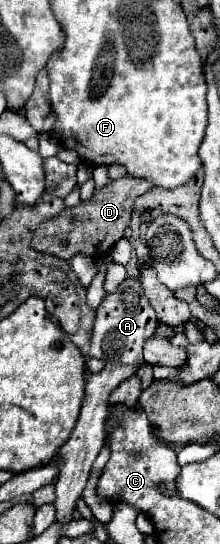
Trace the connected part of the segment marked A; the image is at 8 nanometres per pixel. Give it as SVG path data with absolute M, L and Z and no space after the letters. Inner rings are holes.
M126 278L116 294L108 294L100 308L96 310L96 320L94 320L94 330L92 330L92 340L90 340L90 358L100 358L104 360L104 370L100 370L94 376L88 376L86 382L86 396L82 400L82 410L80 418L76 422L76 428L70 434L70 440L58 450L58 458L52 462L58 466L60 476L56 480L56 522L68 524L72 520L74 504L78 498L82 498L82 490L88 482L90 468L104 444L104 422L108 418L108 394L124 380L132 378L136 370L144 364L142 358L142 344L146 338L150 338L156 332L158 318L154 308L144 296L144 290L136 280Z

